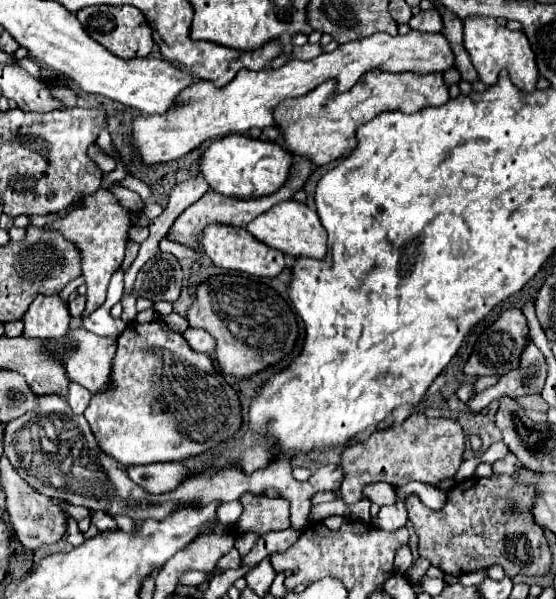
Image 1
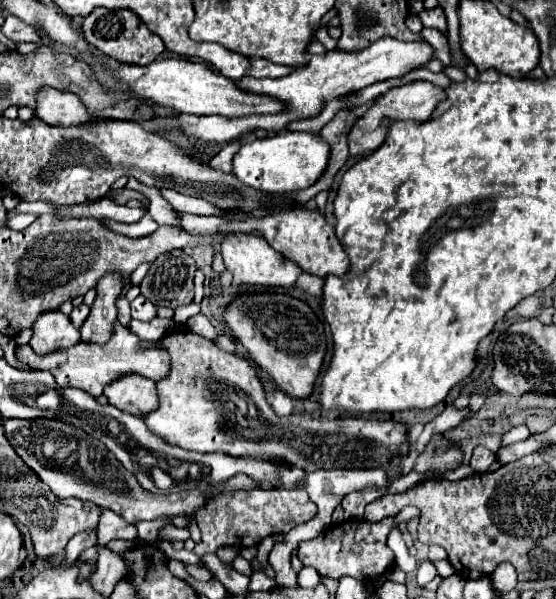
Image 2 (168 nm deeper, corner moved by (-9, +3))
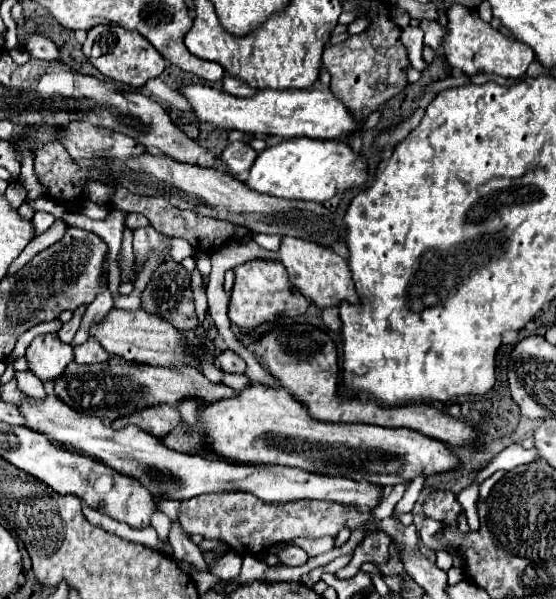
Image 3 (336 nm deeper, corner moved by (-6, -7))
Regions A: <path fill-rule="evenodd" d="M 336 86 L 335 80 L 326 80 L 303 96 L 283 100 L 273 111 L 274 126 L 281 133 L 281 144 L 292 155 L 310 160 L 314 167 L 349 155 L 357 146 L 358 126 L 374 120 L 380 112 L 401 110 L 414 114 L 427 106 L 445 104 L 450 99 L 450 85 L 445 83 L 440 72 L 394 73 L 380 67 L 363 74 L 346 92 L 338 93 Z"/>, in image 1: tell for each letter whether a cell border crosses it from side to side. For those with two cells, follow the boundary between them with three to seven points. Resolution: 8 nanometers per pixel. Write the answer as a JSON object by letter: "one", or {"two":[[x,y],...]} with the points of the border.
{"A":"one"}

